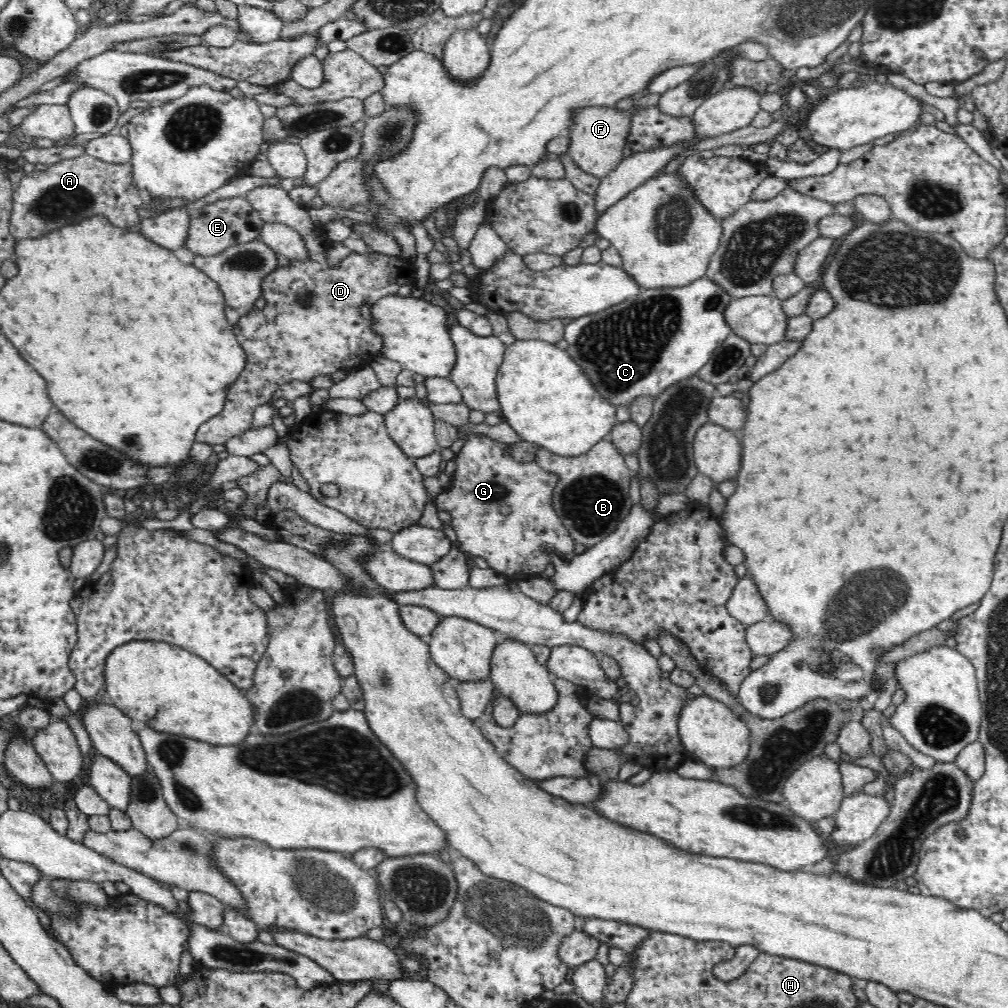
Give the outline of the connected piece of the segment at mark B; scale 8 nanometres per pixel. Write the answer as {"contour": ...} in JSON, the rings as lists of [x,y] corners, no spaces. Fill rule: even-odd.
{"contour":[[[608,439],[596,441],[587,452],[573,457],[560,456],[544,447],[536,447],[534,462],[558,480],[556,490],[552,490],[551,510],[564,523],[570,538],[587,548],[596,546],[612,534],[632,508],[630,478],[633,473],[626,466],[624,457]]]}

